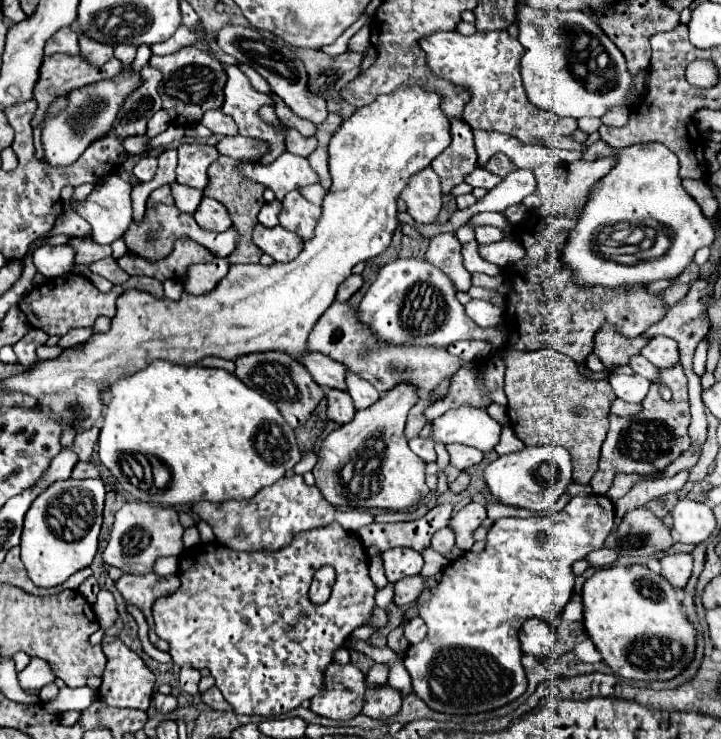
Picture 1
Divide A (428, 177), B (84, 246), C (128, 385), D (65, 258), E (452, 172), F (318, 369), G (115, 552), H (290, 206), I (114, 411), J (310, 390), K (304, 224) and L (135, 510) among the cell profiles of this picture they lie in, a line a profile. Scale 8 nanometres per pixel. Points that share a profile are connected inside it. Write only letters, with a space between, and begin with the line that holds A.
A
B
C I
D
E
F
G L
H K
J

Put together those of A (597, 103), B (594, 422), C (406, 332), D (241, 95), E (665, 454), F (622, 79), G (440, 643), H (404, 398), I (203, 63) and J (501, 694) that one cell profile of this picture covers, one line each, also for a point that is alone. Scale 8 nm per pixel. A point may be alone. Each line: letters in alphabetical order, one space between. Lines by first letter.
A F
B
C
D
E
G J
H
I

